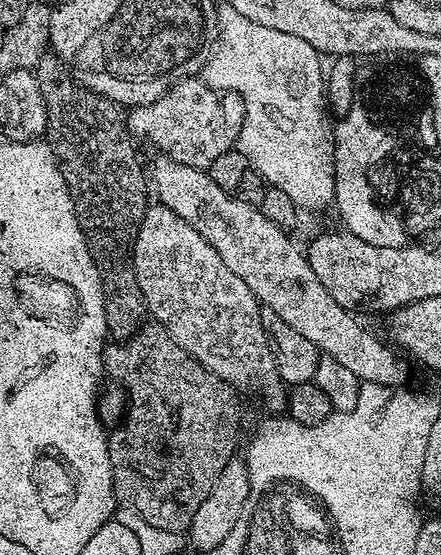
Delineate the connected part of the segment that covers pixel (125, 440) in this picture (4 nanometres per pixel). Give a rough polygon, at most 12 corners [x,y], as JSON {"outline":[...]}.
{"outline":[[156,327],[109,344],[112,487],[187,534],[237,456],[237,390]]}

